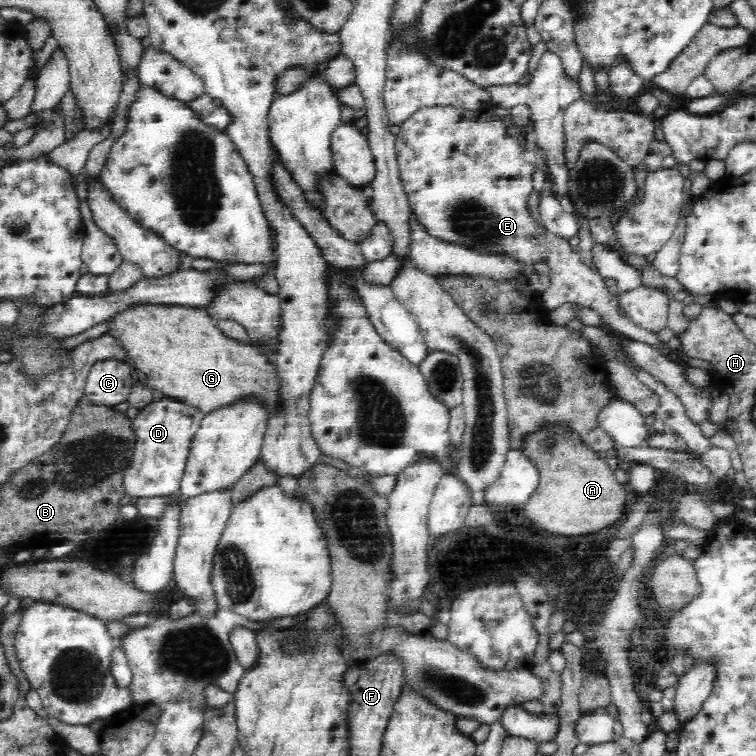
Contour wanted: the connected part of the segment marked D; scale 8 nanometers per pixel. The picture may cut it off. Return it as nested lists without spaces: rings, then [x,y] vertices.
[[[168,397],[152,401],[131,419],[135,443],[130,464],[125,468],[122,490],[131,498],[155,498],[176,495],[187,463],[192,439],[200,428],[204,415]]]

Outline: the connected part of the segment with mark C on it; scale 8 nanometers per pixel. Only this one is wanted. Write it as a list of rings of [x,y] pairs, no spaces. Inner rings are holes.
[[[105,360],[90,368],[83,394],[96,406],[114,407],[130,398],[132,372],[127,362]]]

